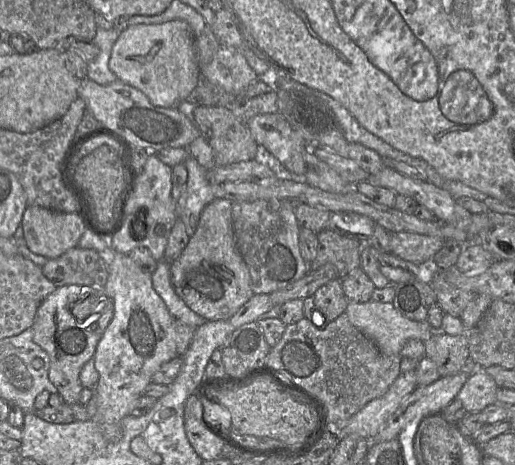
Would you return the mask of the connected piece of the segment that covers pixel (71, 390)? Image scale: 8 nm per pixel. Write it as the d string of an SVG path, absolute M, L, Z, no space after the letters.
M64 285L56 287L39 305L34 322L32 325L33 341L45 350L50 359L48 371L49 380L57 388L59 395L63 401L68 404L79 403L80 393L83 386L80 383L79 374L82 367L89 361L96 351L97 344L104 333L105 327L93 326L94 331L90 331L85 327L87 321L79 320L71 313L71 308L77 303L82 302L79 307L82 310L83 304L92 301L94 304L94 313L102 308L102 300L109 299L104 293L103 288L91 287L86 285Z

